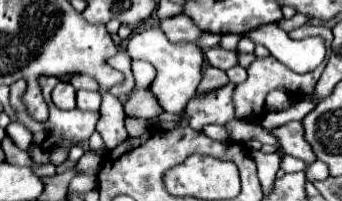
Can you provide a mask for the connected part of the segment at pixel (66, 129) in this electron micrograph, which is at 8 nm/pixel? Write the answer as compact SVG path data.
M45 76L45 78L41 78L43 96L49 104L49 118L47 118L45 124L33 120L21 108L19 108L19 114L17 114L19 122L23 122L33 132L35 144L43 150L51 150L61 140L75 140L75 142L87 140L95 132L95 124L101 118L99 110L97 112L83 112L83 110L63 112L63 110L59 110L51 102L51 90L57 82L59 82L59 78L56 77Z

